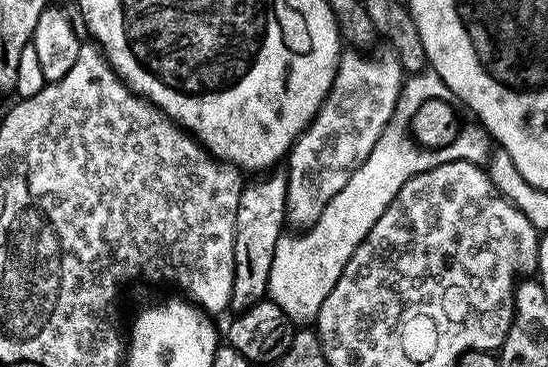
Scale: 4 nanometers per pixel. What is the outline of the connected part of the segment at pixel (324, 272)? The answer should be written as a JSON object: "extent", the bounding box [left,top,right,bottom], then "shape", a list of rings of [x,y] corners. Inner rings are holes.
{"extent":[268,69,492,325],"shape":[[[433,69],[413,72],[412,77],[403,82],[394,116],[388,121],[384,133],[380,133],[380,141],[376,141],[368,161],[364,161],[364,165],[352,173],[348,185],[344,185],[344,189],[340,189],[340,193],[336,193],[336,197],[324,205],[324,213],[320,213],[309,229],[301,233],[284,233],[280,237],[272,257],[272,273],[268,277],[268,298],[280,305],[280,309],[284,309],[295,325],[310,325],[317,320],[320,305],[324,305],[328,293],[332,293],[336,281],[340,281],[344,265],[348,265],[352,253],[364,241],[372,225],[380,221],[396,193],[400,193],[402,186],[413,175],[452,161],[482,165],[489,160],[492,140],[481,125],[463,126],[457,137],[443,147],[427,149],[414,142],[410,134],[410,122],[416,109],[420,109],[420,105],[429,99],[450,98],[450,91]]]}

